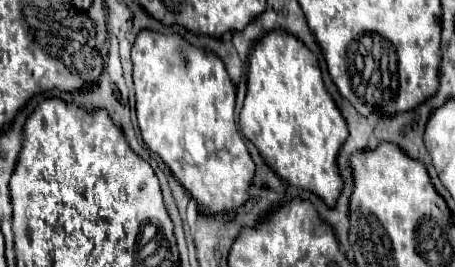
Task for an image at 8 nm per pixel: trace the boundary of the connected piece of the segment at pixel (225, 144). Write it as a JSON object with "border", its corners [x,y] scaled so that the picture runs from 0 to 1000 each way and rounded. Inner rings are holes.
{"border":[[[323,109],[301,131],[288,213],[301,348],[301,461],[319,543],[358,596],[380,663],[429,745],[442,798],[464,813],[495,805],[512,828],[521,783],[552,738],[547,708],[556,685],[560,618],[516,461],[516,326],[490,228],[468,199],[451,199],[446,184],[415,169],[389,124],[354,131]]]}

